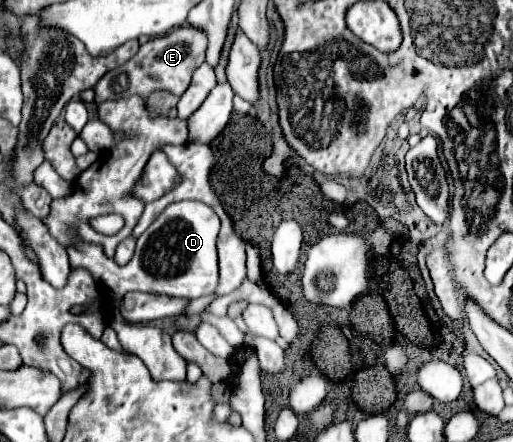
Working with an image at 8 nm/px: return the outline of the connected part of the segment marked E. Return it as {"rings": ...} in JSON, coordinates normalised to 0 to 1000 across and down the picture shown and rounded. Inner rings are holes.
{"rings":[[[359,57],[343,66],[339,75],[327,75],[320,84],[300,84],[288,97],[273,102],[269,120],[250,133],[242,147],[211,161],[183,197],[187,206],[187,233],[199,233],[207,224],[246,224],[253,215],[277,215],[288,219],[292,210],[308,201],[324,201],[339,215],[355,215],[366,192],[374,165],[398,143],[405,88],[398,84],[398,70],[374,66],[370,57]]]}

